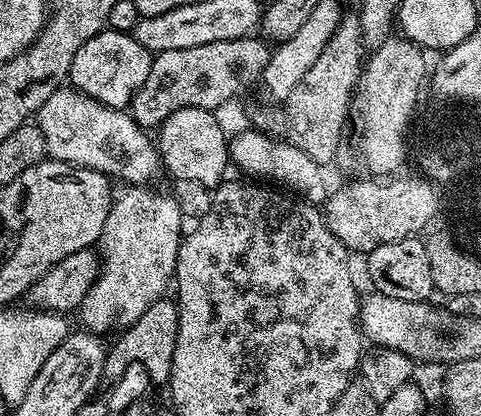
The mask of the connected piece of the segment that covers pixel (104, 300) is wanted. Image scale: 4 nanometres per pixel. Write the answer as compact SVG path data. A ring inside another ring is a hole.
M151 185L124 186L124 191L114 196L105 229L99 234L99 276L89 293L85 293L77 318L86 330L100 337L106 336L106 331L114 332L137 321L149 305L164 298L166 291L163 290L172 286L179 244L185 231L183 211L173 196L153 188Z

